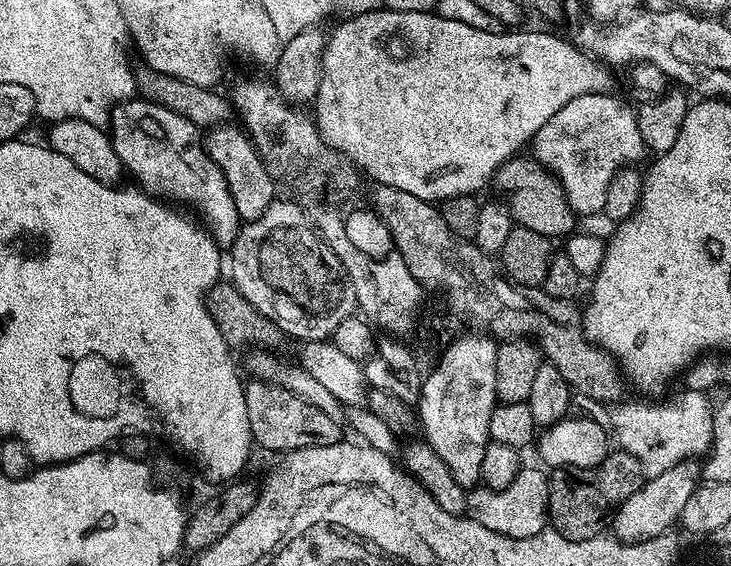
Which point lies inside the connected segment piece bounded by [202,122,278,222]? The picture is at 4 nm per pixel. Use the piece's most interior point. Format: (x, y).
(252, 188)

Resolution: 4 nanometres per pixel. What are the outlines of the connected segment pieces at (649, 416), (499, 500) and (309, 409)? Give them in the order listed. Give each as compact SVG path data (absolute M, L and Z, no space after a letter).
M686 388L683 389L684 392L680 393L674 401L668 402L666 404L644 404L642 402L626 402L627 400L621 401L620 403L617 403L613 408L615 408L612 412L612 416L610 418L611 424L614 426L614 430L612 429L613 437L616 438L619 442L617 444L619 446L619 449L623 452L628 452L632 455L634 455L634 458L638 458L638 462L641 463L645 479L648 479L650 477L657 477L663 473L663 471L667 471L670 469L673 469L674 466L678 464L680 461L688 460L688 459L695 459L700 457L699 455L705 455L712 446L712 440L713 440L713 420L714 420L714 406L713 403L710 404L708 398L709 395L702 391L694 391L692 389Z
M521 467L514 482L506 488L485 488L477 486L469 489L467 516L486 526L488 530L494 530L503 536L509 536L514 540L534 537L545 531L548 524L549 510L549 482L546 472L538 468Z
M249 379L244 384L246 418L250 418L253 441L275 454L293 452L299 448L321 448L341 443L341 425L335 424L315 406L303 401L297 394L270 381Z

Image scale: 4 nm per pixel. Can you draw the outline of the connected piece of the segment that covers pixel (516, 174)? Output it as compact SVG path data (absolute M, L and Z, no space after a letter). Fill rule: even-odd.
M513 158L504 163L498 169L494 177L494 184L500 187L503 199L508 205L508 210L512 214L513 221L519 227L526 230L534 230L534 234L542 234L549 238L567 238L577 231L578 217L576 211L570 206L570 202L566 198L566 190L560 185L560 180L553 172L548 172L540 165L535 158L527 158L528 160L520 160L524 158Z

